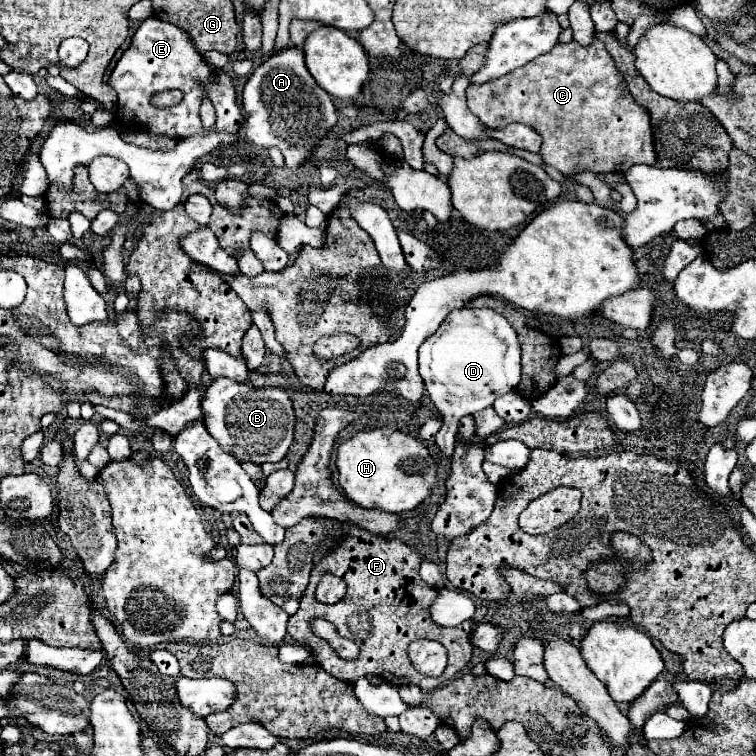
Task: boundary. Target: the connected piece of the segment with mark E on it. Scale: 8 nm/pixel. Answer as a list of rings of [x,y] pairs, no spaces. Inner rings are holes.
[[[149,17],[141,23],[131,39],[131,47],[121,55],[107,83],[119,95],[115,111],[115,125],[119,131],[149,131],[173,139],[187,139],[195,133],[209,135],[209,129],[203,129],[199,119],[199,105],[203,101],[203,89],[199,83],[205,85],[205,93],[211,97],[217,111],[217,121],[213,127],[215,133],[235,133],[243,123],[231,77],[223,69],[215,69],[203,61],[203,55],[195,49],[195,41],[187,31],[175,27],[173,23],[159,21],[157,17]],[[165,89],[181,89],[185,97],[177,107],[155,109],[149,99],[153,93]]]

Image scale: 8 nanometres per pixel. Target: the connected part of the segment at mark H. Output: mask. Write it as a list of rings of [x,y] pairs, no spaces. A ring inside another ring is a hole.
[[[397,427],[359,431],[341,443],[337,449],[337,471],[341,489],[355,505],[387,513],[413,511],[429,497],[437,479],[437,463],[429,447]]]

